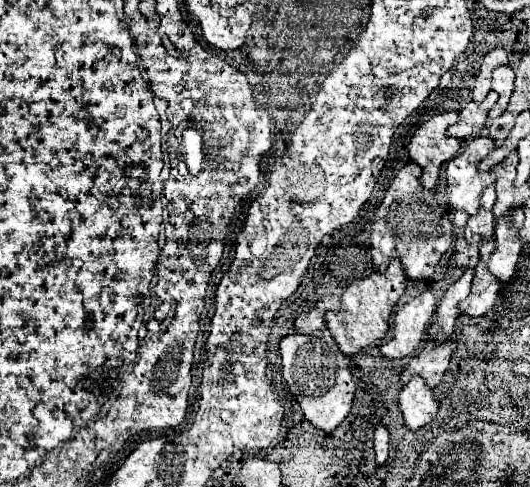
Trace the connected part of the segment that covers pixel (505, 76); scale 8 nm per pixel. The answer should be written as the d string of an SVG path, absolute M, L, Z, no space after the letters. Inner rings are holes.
M500 65L492 71L492 89L500 95L498 99L498 107L504 109L510 101L512 89L514 89L514 71L508 65Z

